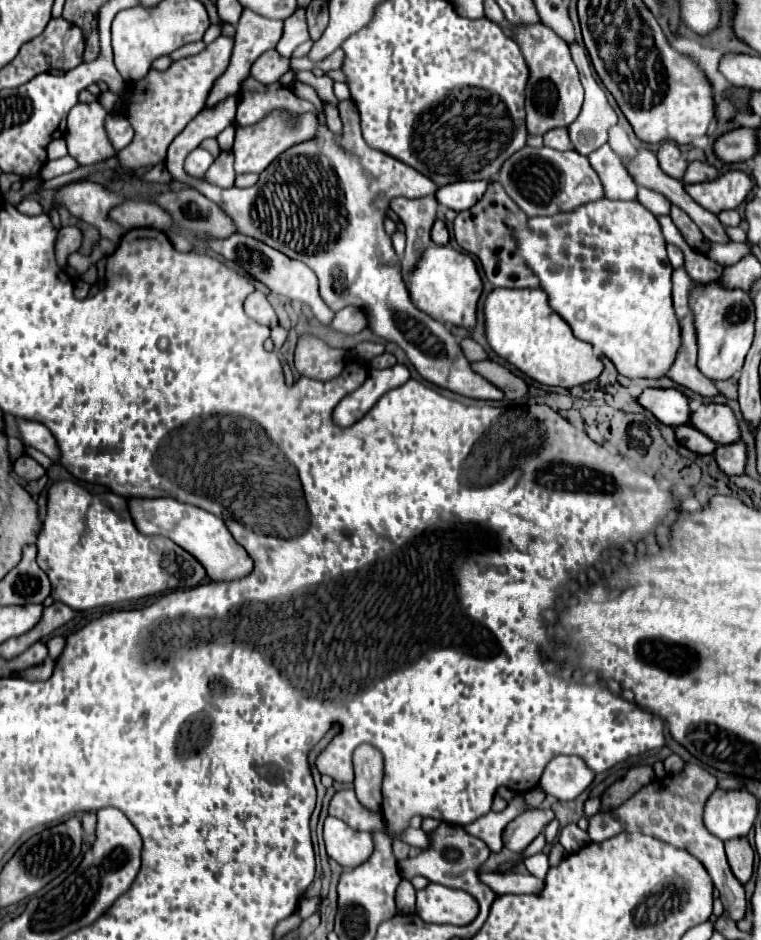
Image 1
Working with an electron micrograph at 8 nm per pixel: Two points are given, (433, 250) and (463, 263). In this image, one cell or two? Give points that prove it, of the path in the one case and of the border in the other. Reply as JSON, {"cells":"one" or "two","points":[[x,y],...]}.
{"cells":"one","points":[[446,265]]}

